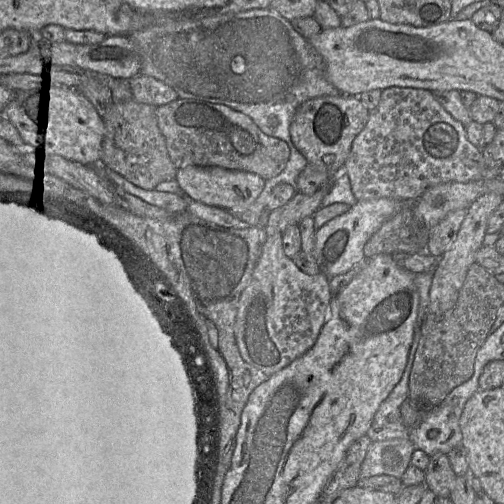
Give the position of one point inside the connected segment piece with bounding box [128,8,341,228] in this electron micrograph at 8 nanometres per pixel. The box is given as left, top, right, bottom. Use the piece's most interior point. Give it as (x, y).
(253, 61)

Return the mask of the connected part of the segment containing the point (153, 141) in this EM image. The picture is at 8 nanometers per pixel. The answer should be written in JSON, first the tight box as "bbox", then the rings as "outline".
{"bbox":[103,99,178,190],"outline":[[[128,99],[115,103],[103,117],[103,166],[118,172],[129,182],[145,190],[155,189],[161,182],[175,179],[178,171],[169,157],[165,138],[158,127],[155,109],[156,107]]]}

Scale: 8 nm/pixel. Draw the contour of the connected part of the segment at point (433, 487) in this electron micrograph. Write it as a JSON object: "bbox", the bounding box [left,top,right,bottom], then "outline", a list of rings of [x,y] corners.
{"bbox":[425,453,455,498],"outline":[[[436,453],[430,457],[425,470],[425,486],[436,495],[449,498],[451,486],[455,482],[454,473],[447,454]]]}

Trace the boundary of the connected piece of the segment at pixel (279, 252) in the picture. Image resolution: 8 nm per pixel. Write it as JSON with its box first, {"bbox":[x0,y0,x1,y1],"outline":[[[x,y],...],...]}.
{"bbox":[235,232,332,376],"outline":[[[283,232],[270,234],[247,287],[241,294],[235,323],[243,359],[268,376],[304,355],[316,343],[332,299],[329,278],[302,272],[283,249]]]}

